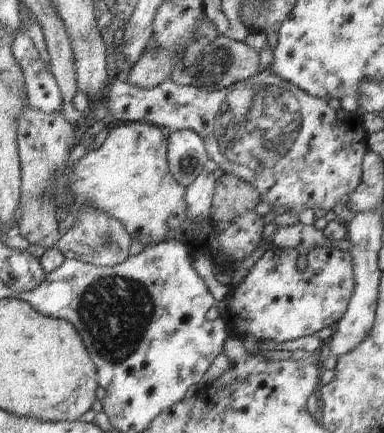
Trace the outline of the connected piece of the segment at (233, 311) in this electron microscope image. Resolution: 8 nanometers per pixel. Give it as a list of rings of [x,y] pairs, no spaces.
[[[269,244],[242,283],[232,289],[224,319],[232,337],[254,335],[256,340],[284,343],[313,336],[342,319],[355,288],[351,253],[328,246],[311,247],[304,271],[296,266],[299,254],[297,249]]]

